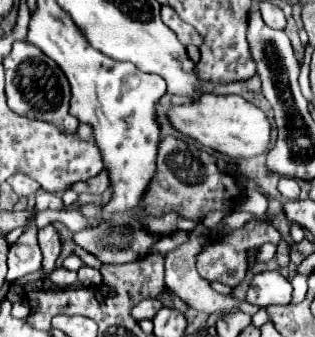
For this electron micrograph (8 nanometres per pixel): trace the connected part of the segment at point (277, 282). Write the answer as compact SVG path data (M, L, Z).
M265 271L259 279L253 279L253 287L247 289L247 301L259 307L267 305L289 305L293 287L277 271Z

